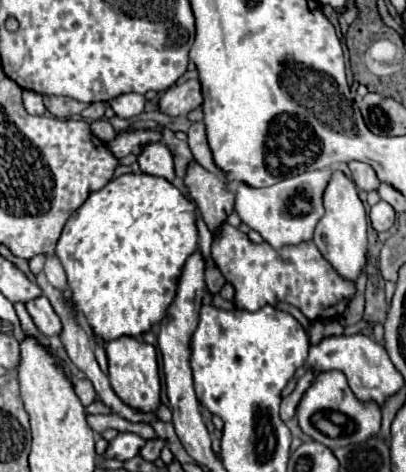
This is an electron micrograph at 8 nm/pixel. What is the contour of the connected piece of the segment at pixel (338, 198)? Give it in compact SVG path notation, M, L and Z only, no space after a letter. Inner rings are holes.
M335 171L333 179L329 181L329 187L325 189L323 203L325 203L325 215L317 223L313 241L321 251L321 255L333 265L333 269L343 279L355 283L355 279L365 271L367 265L367 217L365 207L357 197L355 183L341 171Z

